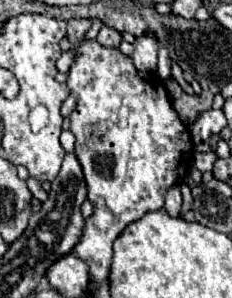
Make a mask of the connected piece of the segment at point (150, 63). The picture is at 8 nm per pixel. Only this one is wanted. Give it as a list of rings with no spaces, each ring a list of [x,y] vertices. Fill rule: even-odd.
[[[140,36],[134,44],[134,66],[140,72],[156,72],[156,62],[158,62],[158,42],[154,36]]]

